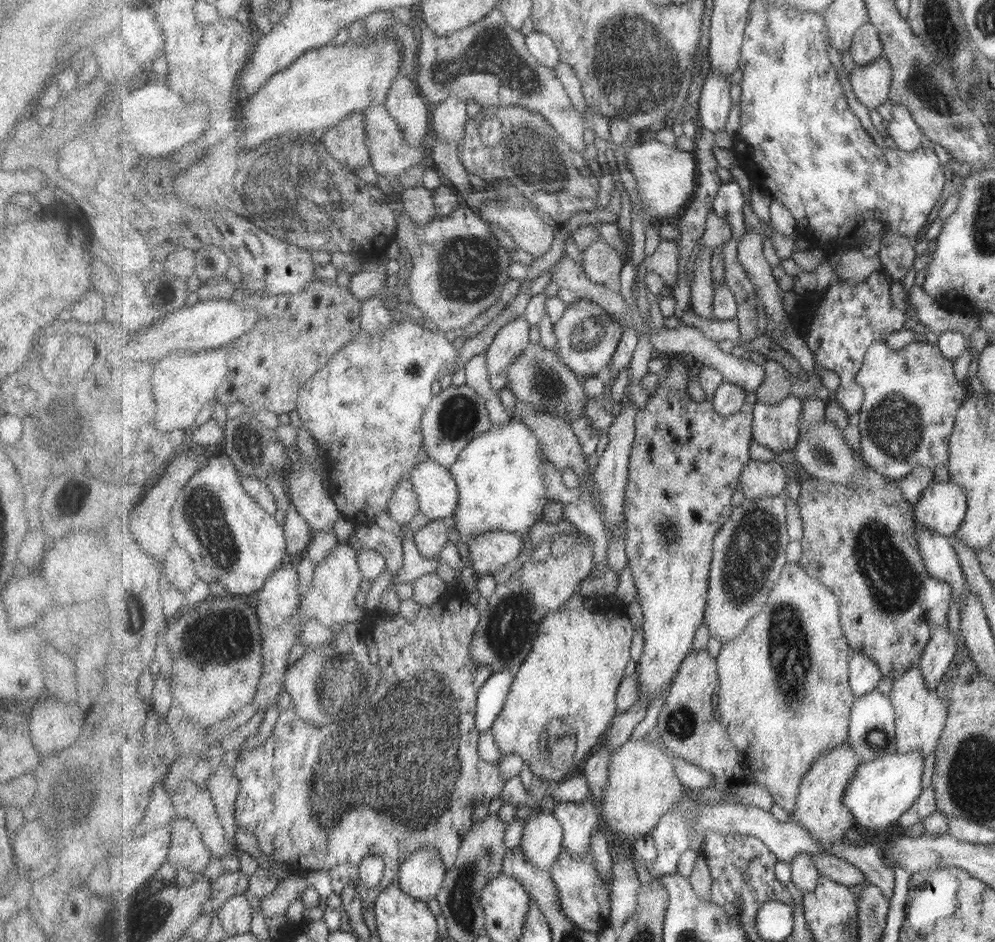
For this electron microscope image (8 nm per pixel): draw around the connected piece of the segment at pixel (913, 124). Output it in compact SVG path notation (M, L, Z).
M899 103L893 105L893 118L889 123L888 134L900 149L919 150L927 142L926 135L905 106L901 106Z

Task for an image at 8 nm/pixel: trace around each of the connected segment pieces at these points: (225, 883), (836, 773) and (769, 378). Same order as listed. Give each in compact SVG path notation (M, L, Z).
M241 870L221 875L213 882L211 898L203 906L201 914L214 912L226 899L229 900L235 895L246 894L249 891L249 887L250 876Z
M845 741L839 747L829 749L827 753L821 755L799 786L797 810L791 812L789 817L803 823L813 833L813 837L823 847L822 852L831 849L833 843L842 841L847 829L852 828L851 826L855 823L855 815L851 814L849 807L845 805L845 794L851 780L857 774L859 764L861 761L851 741Z
M769 359L765 367L765 382L755 392L757 401L765 404L779 404L787 396L797 396L800 399L814 396L819 386L823 386L821 378L810 370L806 378L804 376L792 376L791 371L786 369L780 362Z

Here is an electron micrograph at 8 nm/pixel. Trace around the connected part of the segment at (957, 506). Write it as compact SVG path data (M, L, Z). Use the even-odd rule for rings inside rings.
M951 478L948 482L934 480L914 511L915 521L919 520L924 530L935 530L939 536L952 538L961 529L969 511L967 492Z

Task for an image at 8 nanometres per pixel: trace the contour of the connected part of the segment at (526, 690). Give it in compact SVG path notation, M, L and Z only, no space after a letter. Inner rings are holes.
M566 607L543 618L532 651L518 670L507 704L491 730L502 756L517 753L543 781L569 778L573 768L584 764L589 752L599 745L617 716L615 698L631 662L633 636L635 626L623 610L593 612Z

